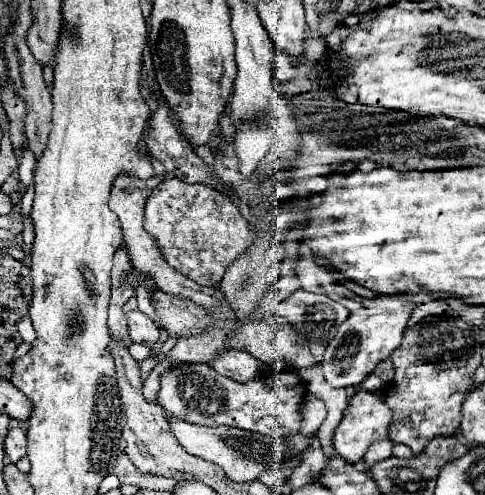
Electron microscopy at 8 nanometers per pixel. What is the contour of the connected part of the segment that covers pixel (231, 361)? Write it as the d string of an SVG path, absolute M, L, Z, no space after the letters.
M226 349L216 359L212 359L210 367L216 369L224 377L230 377L234 381L242 381L244 383L244 381L256 379L262 373L264 363L256 361L256 357L248 355L246 351Z

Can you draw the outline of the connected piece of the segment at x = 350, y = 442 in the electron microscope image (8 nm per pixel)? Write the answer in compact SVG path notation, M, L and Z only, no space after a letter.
M364 389L356 391L344 411L340 425L334 431L334 451L340 457L348 459L350 463L358 463L364 457L370 443L374 443L378 439L388 439L390 421L392 421L392 411L390 411L388 403L382 397L378 397L378 393L370 393Z

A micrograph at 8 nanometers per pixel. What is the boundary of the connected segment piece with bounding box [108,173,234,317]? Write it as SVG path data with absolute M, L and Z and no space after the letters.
M120 173L116 177L116 183L112 185L112 191L110 191L110 199L108 199L108 205L110 205L110 211L114 211L122 223L122 235L124 235L124 247L130 255L130 263L134 269L138 269L140 273L148 273L152 277L152 281L156 283L156 287L164 293L172 293L172 295L182 295L182 297L188 297L192 301L196 301L198 305L202 305L204 309L216 313L216 317L232 317L234 313L228 309L222 293L214 287L200 287L198 283L194 283L192 279L184 277L182 273L174 271L160 255L160 251L156 249L156 243L154 239L144 231L142 227L142 219L144 219L144 201L146 197L150 195L152 187L156 187L164 177L150 177L150 179L136 179L134 175L128 175L128 173Z

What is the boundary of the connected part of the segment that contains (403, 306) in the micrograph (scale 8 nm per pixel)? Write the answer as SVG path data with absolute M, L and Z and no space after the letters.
M316 269L316 271L318 273L312 275L312 281L302 281L300 287L314 293L324 293L330 299L342 303L350 311L350 317L338 327L338 333L326 347L322 359L324 379L332 387L358 387L366 379L366 375L374 371L376 363L388 357L400 345L402 331L406 329L408 319L414 313L416 305L412 303L410 295L376 295L372 299L360 297L340 283L326 283L324 269Z

